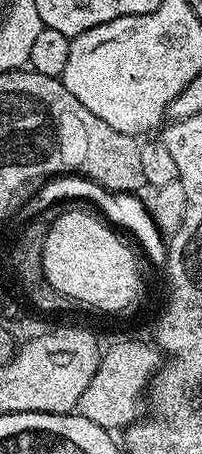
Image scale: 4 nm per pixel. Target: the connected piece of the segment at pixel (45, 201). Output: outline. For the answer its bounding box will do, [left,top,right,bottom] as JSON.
[19,174,168,268]

